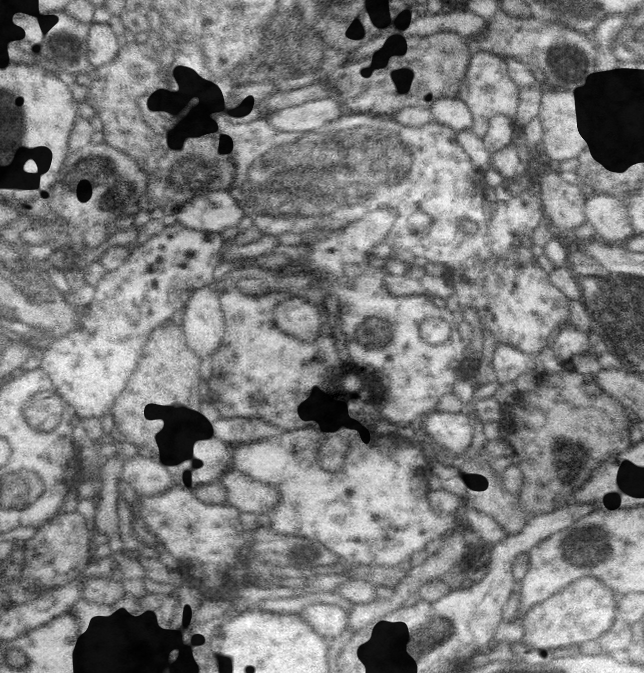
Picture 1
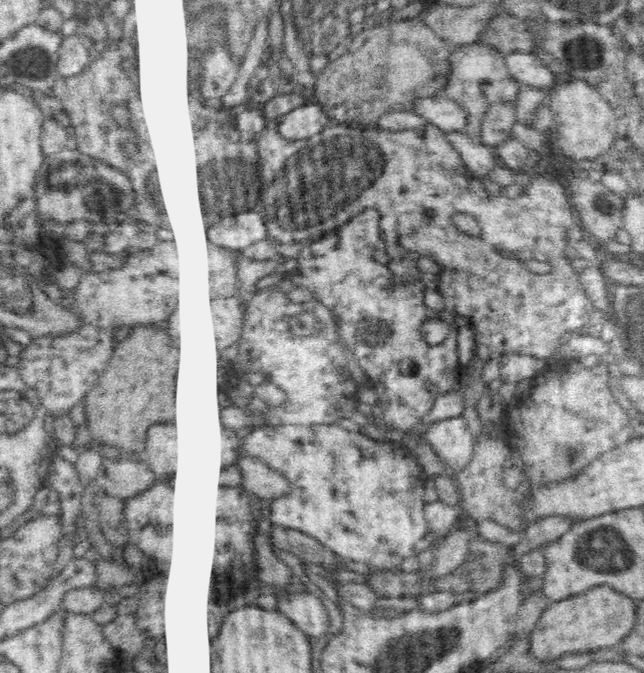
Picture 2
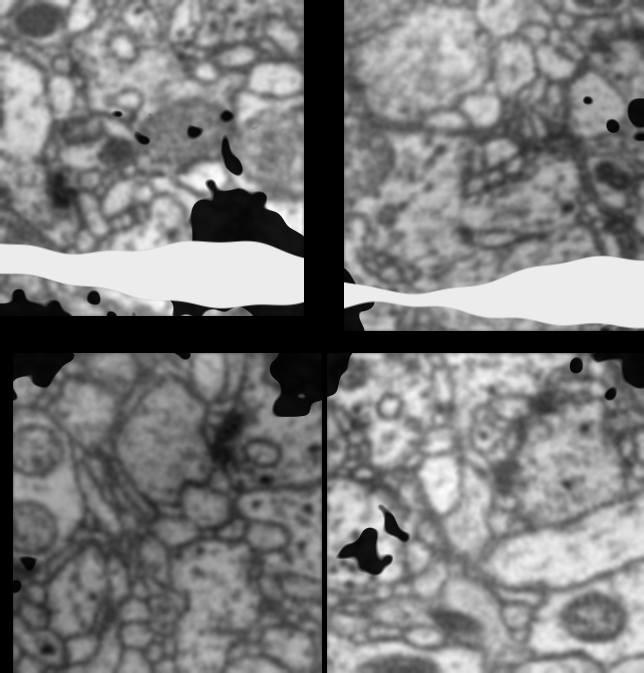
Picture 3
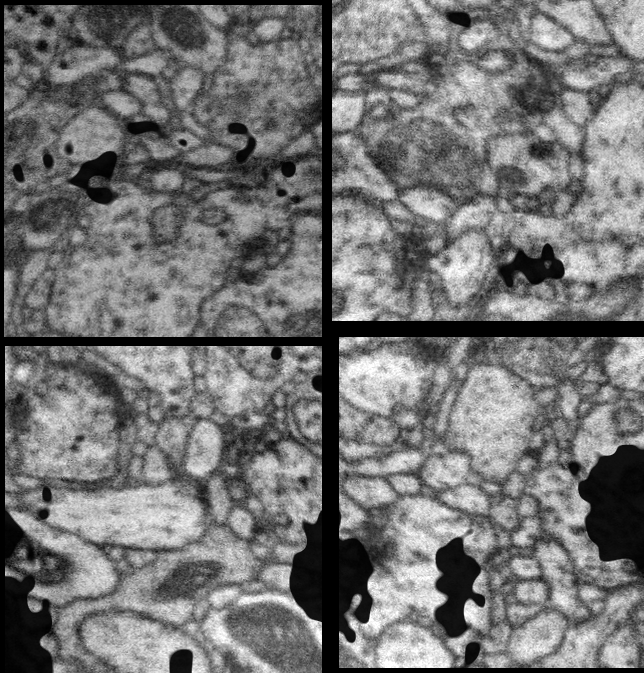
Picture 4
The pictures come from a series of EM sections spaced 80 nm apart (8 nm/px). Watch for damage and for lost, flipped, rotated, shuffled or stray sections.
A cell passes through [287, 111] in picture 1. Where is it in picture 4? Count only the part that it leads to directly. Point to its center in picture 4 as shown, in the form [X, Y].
[342, 113]

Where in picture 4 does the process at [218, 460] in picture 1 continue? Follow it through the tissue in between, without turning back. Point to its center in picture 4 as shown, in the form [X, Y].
[440, 472]

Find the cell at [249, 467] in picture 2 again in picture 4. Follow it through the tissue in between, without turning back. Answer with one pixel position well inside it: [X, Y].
[365, 493]

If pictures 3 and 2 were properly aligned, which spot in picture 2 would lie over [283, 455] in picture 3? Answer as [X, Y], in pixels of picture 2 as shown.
[289, 399]

